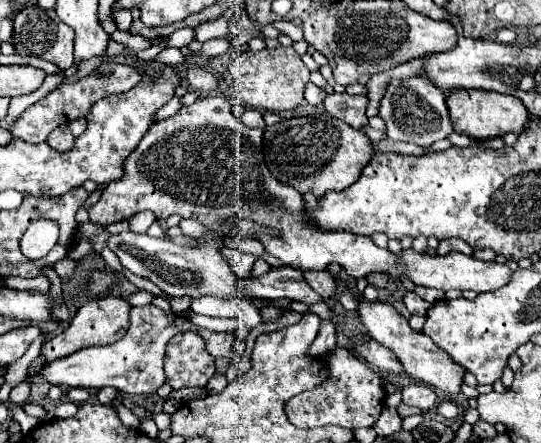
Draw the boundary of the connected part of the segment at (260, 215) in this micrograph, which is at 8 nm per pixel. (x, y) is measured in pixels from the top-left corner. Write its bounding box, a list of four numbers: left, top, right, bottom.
[88,97,512,293]

